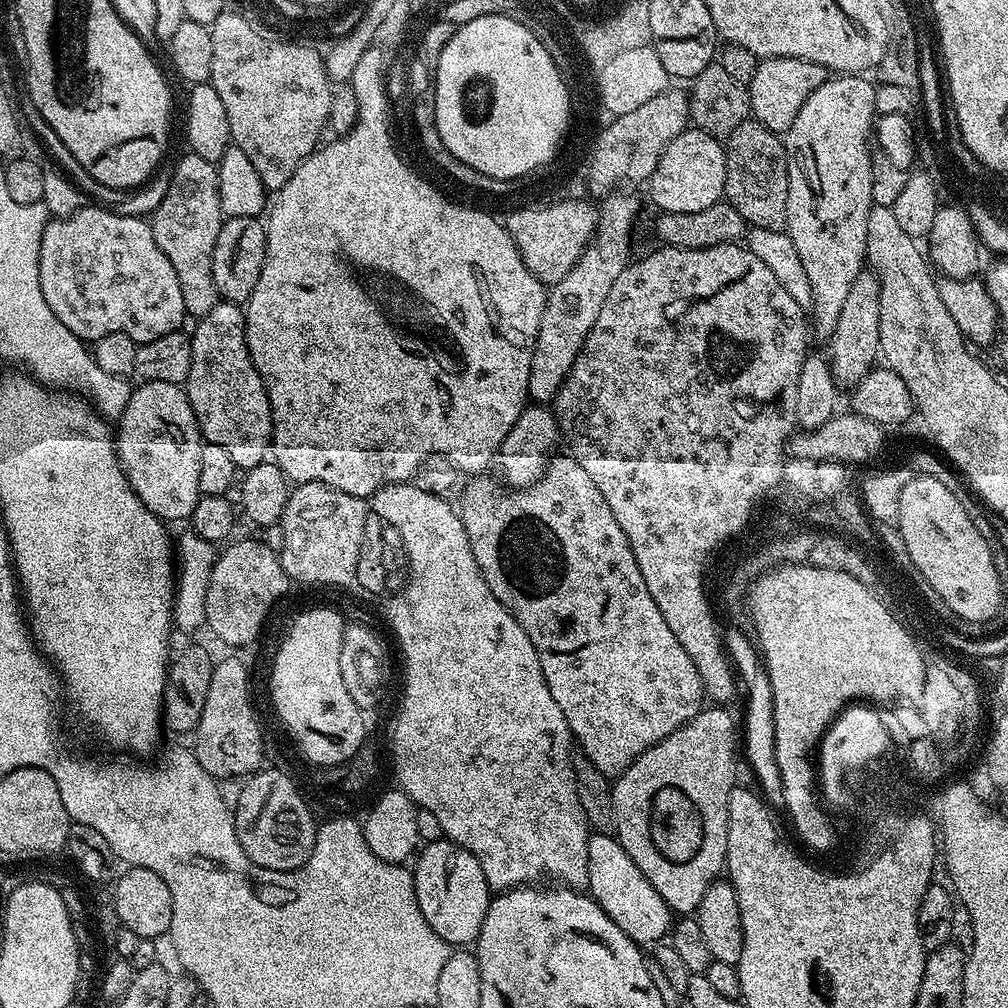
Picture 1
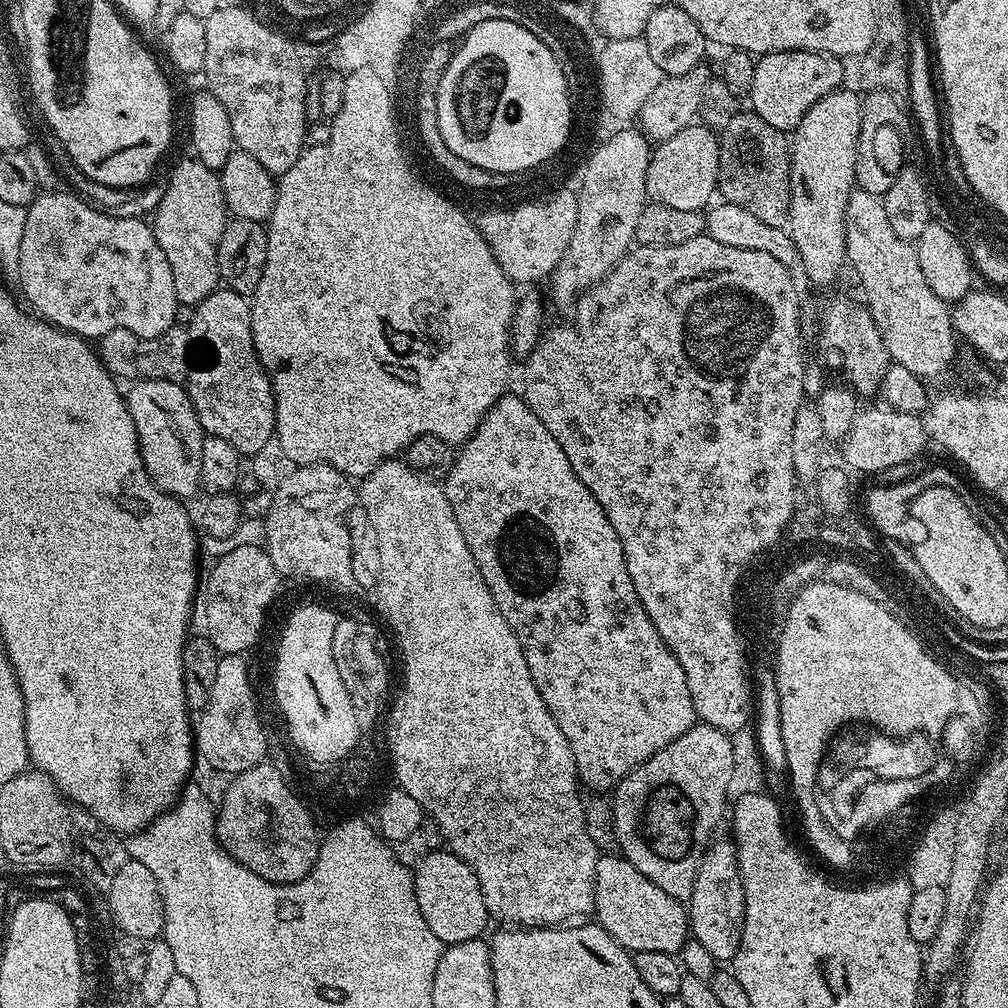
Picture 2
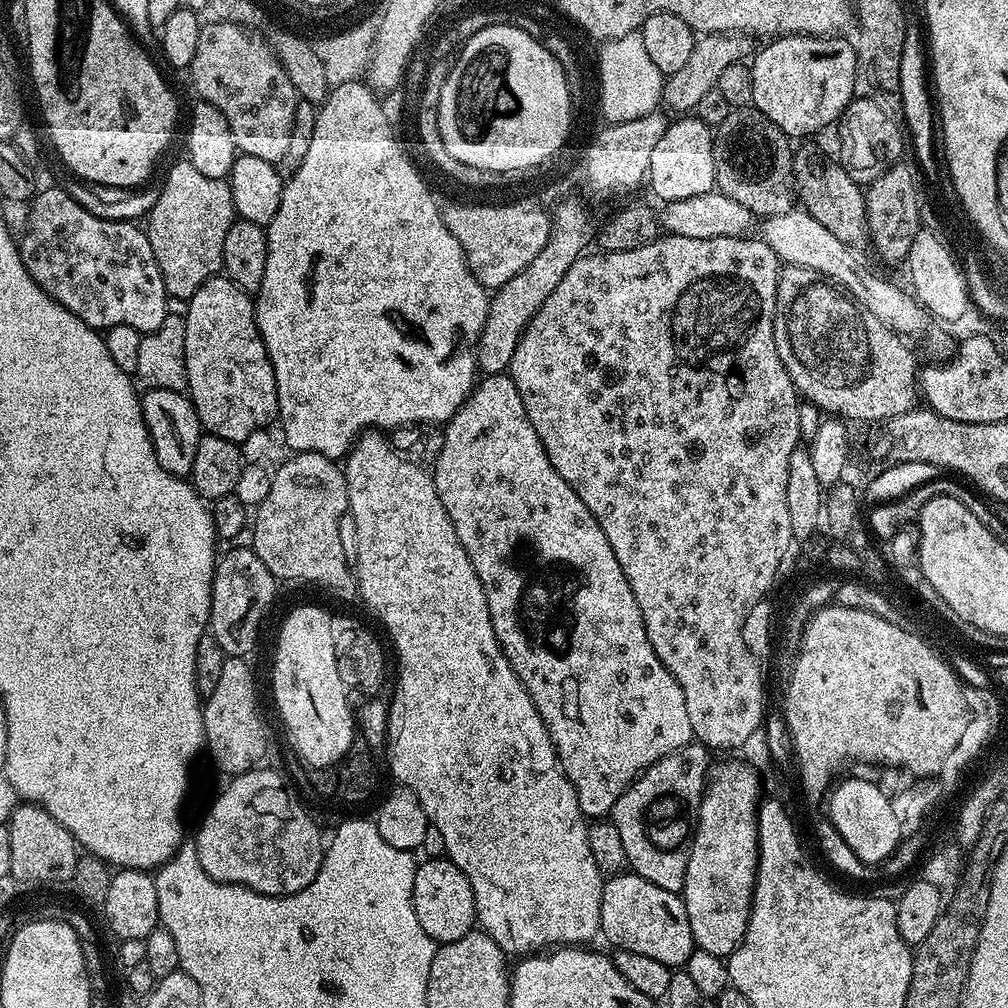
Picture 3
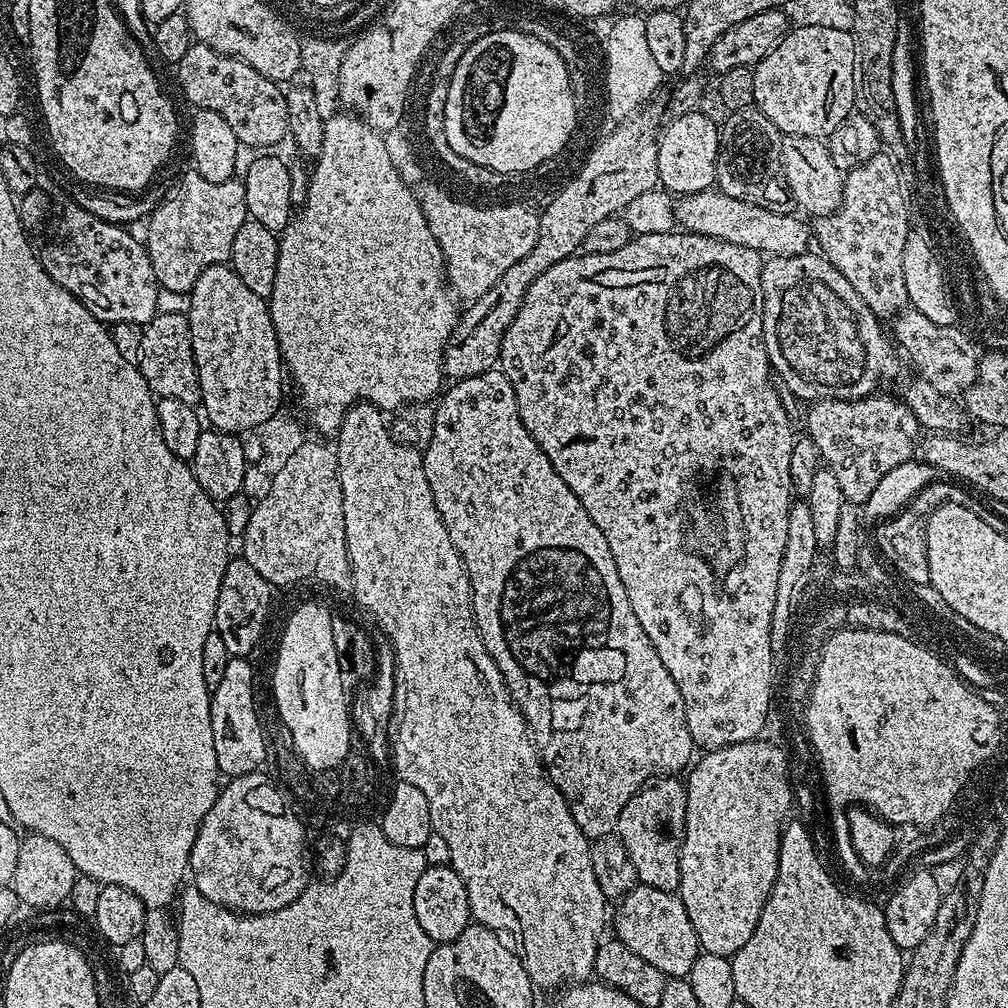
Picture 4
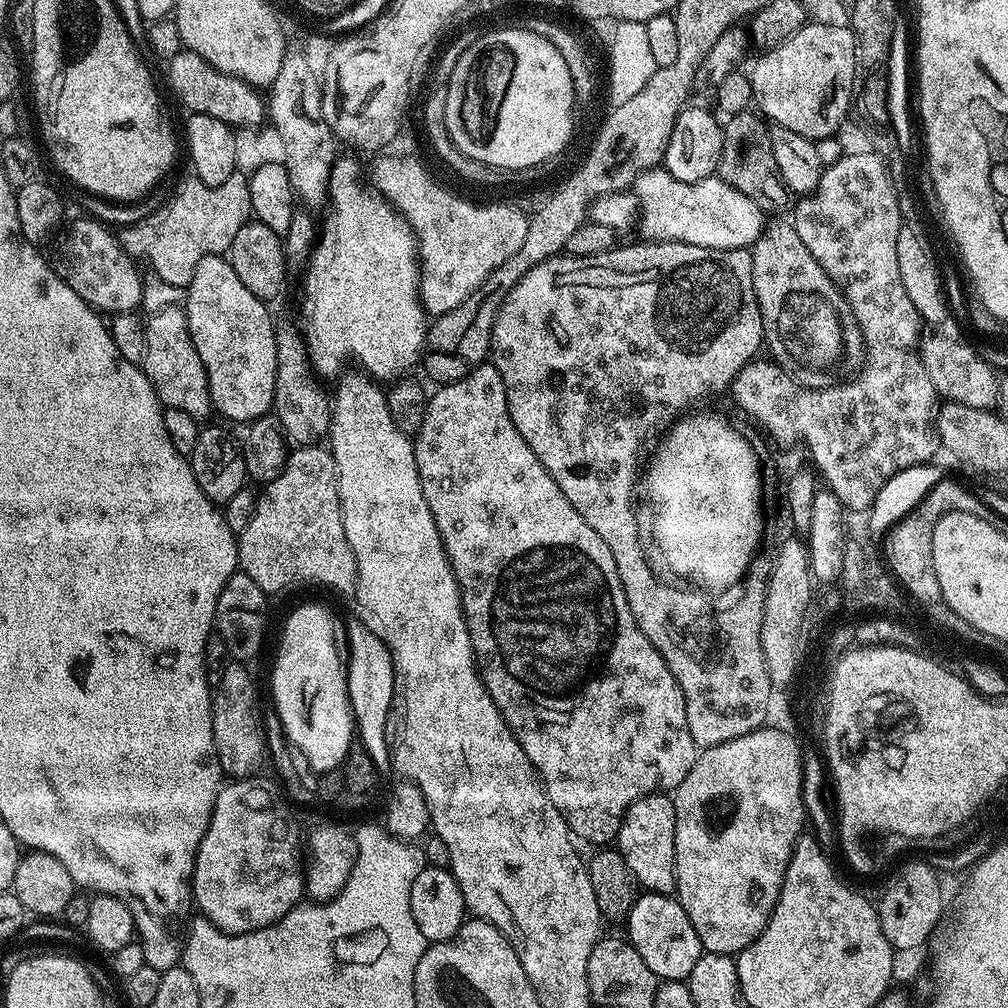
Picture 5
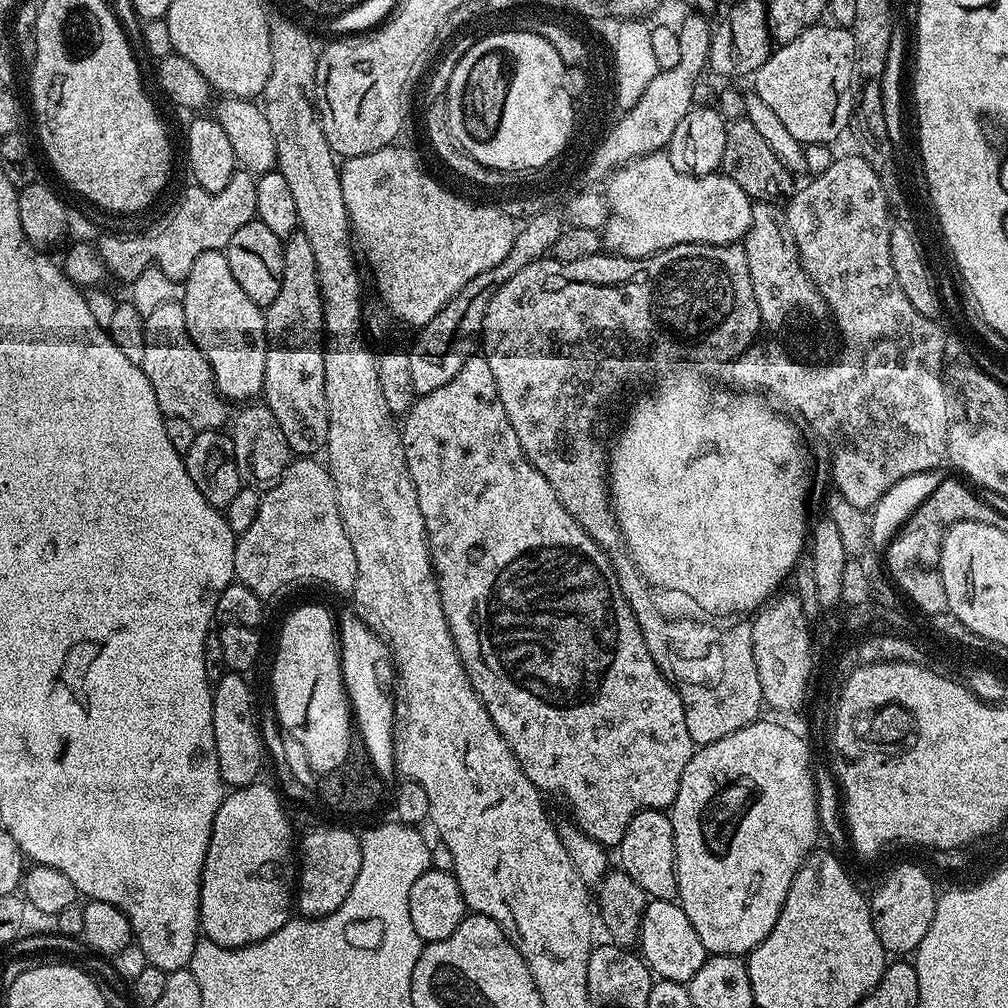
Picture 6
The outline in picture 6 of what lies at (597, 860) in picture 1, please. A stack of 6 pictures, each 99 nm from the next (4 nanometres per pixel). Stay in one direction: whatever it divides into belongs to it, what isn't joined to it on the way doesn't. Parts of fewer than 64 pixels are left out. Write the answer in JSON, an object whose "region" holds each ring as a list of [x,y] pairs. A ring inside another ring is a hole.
{"region":[[[649,899],[642,914],[638,952],[659,979],[673,980],[682,985],[687,985],[694,974],[698,974],[710,955],[702,946],[702,938],[698,938],[694,926],[690,926],[690,918],[686,918],[684,907],[676,900],[654,899]]]}

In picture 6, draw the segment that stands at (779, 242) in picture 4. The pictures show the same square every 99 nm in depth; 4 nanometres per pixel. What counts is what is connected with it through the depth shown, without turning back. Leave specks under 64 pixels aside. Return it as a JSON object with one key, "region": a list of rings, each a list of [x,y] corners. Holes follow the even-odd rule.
{"region":[[[667,151],[638,156],[615,169],[607,180],[608,220],[602,229],[602,244],[609,253],[637,260],[679,244],[735,244],[743,241],[748,233],[753,201],[749,200],[742,186],[723,174],[691,176],[688,172],[679,172],[672,165]]]}

